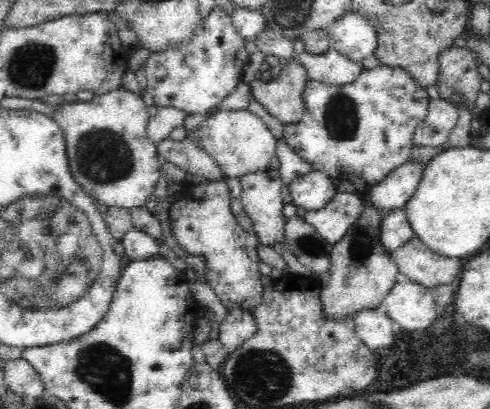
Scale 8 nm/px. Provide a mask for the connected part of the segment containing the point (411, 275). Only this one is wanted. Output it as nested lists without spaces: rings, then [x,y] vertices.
[[[415,236],[392,253],[401,278],[425,287],[433,288],[449,282],[455,285],[463,269],[459,260],[448,260],[433,252]]]

